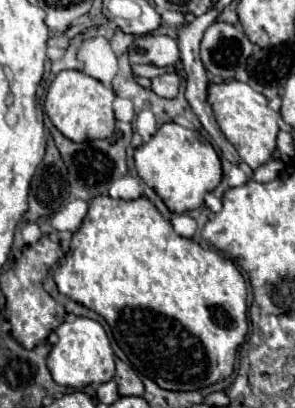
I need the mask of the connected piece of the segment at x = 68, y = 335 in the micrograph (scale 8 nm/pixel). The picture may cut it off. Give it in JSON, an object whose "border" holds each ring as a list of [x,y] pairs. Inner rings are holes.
{"border":[[[66,314],[62,325],[56,329],[58,343],[48,353],[46,365],[58,385],[82,389],[92,383],[106,383],[114,377],[114,351],[106,337],[104,327],[94,319]]]}

